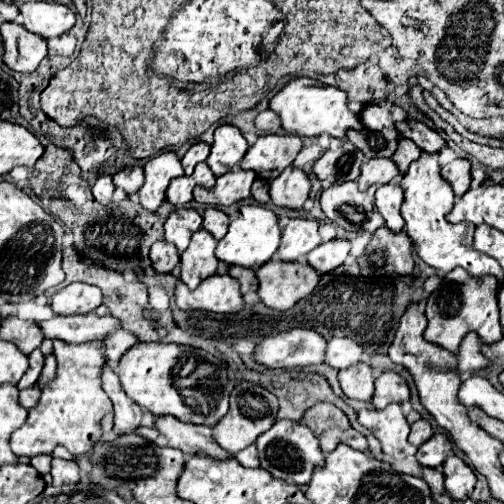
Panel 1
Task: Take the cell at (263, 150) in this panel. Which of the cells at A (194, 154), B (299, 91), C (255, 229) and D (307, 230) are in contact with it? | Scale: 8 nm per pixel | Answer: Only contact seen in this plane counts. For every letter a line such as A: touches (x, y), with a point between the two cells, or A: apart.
A: apart
B: touches (291, 133)
C: apart
D: apart

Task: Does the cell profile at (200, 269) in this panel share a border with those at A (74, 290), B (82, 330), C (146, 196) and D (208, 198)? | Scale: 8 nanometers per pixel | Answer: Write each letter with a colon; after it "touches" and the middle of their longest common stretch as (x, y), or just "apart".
A: apart
B: apart
C: apart
D: apart

